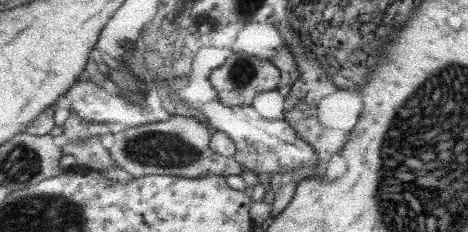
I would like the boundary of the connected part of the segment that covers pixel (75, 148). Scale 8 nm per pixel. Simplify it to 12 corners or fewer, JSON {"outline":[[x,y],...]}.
{"outline":[[97,136],[60,149],[93,173],[116,166]]}

